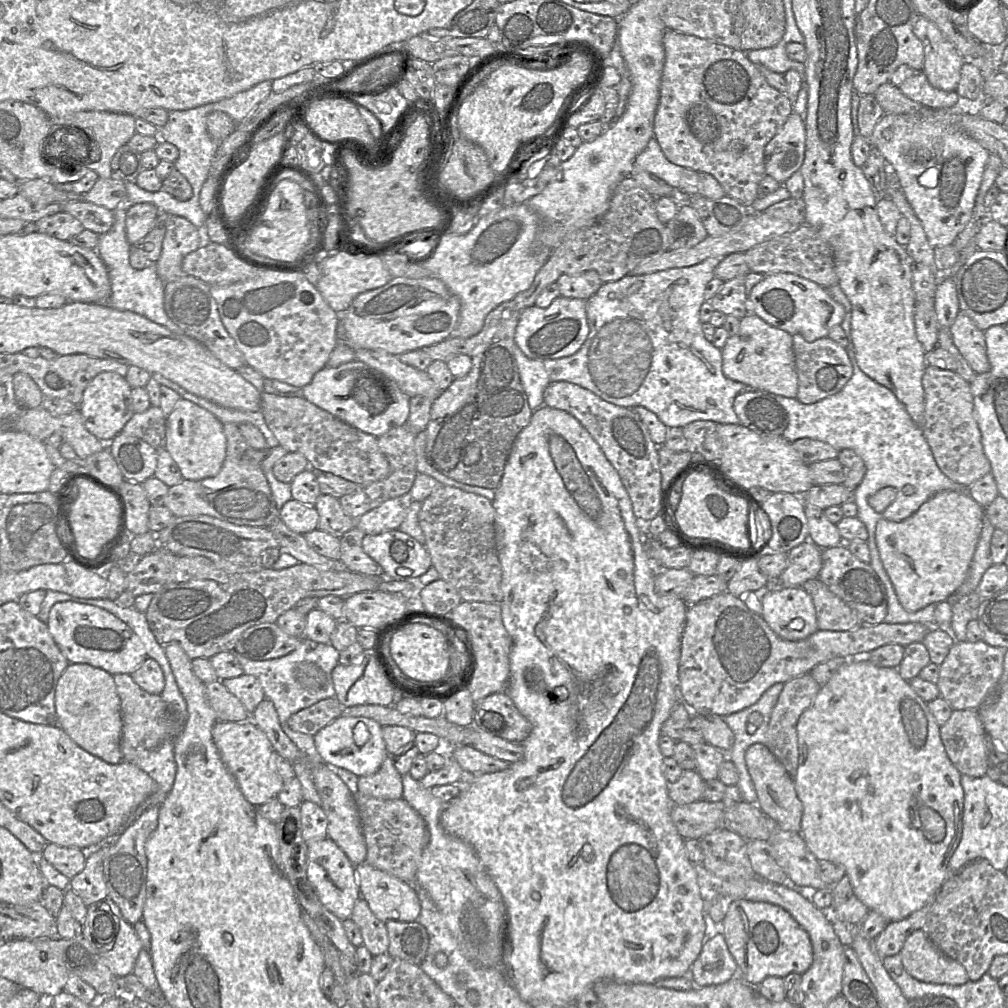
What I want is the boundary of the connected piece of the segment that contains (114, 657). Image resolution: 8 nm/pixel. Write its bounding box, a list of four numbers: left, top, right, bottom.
[47,601,147,675]

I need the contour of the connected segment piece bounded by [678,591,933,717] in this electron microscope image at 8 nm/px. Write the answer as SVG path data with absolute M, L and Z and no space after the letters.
M725 591L695 604L688 604L681 637L678 671L680 700L687 705L692 715L716 714L724 717L753 705L775 683L785 683L809 673L820 663L837 657L846 659L864 657L872 650L887 644L906 647L914 642L922 642L932 628L918 622L905 624L882 622L876 625L859 625L849 631L818 630L803 640L787 641L774 633L761 613L753 612L742 599Z

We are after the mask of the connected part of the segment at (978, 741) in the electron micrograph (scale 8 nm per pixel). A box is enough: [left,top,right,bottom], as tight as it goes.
[940,710,990,777]

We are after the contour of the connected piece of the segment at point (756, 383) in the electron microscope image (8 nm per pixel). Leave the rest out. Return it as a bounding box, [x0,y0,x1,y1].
[721,313,798,398]

